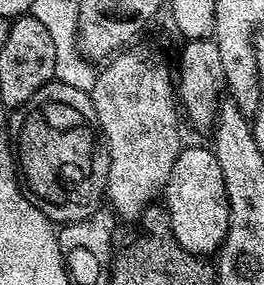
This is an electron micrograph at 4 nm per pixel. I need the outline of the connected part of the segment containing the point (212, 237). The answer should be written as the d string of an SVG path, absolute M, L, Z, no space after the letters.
M185 145L181 149L174 160L170 180L163 188L162 202L168 212L172 235L182 248L201 256L212 256L219 251L228 231L228 197L222 167L211 148Z

